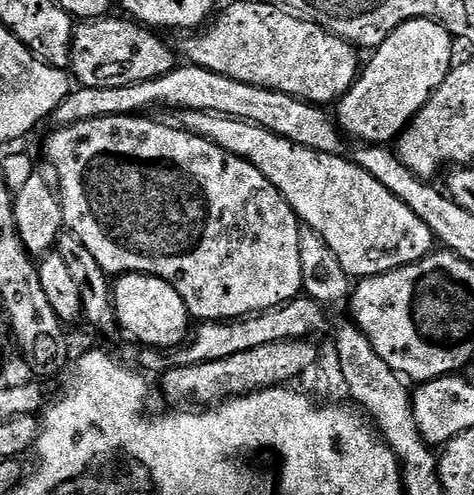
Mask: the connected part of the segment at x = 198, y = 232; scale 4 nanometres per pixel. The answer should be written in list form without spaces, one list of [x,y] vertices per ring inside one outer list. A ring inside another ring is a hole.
[[[142,114],[110,115],[100,119],[90,119],[80,123],[71,123],[68,127],[59,127],[47,139],[47,159],[59,178],[57,194],[60,211],[63,214],[64,228],[75,235],[85,249],[93,255],[97,265],[107,272],[108,276],[121,275],[156,275],[163,279],[185,301],[188,316],[199,321],[234,321],[246,319],[248,315],[257,315],[279,307],[291,299],[300,298],[303,291],[301,277],[301,249],[299,248],[299,233],[301,220],[295,214],[289,201],[267,180],[259,170],[247,159],[237,157],[225,149],[221,149],[211,139],[184,131],[178,125],[170,127],[167,123],[158,123],[155,119],[143,119]]]

